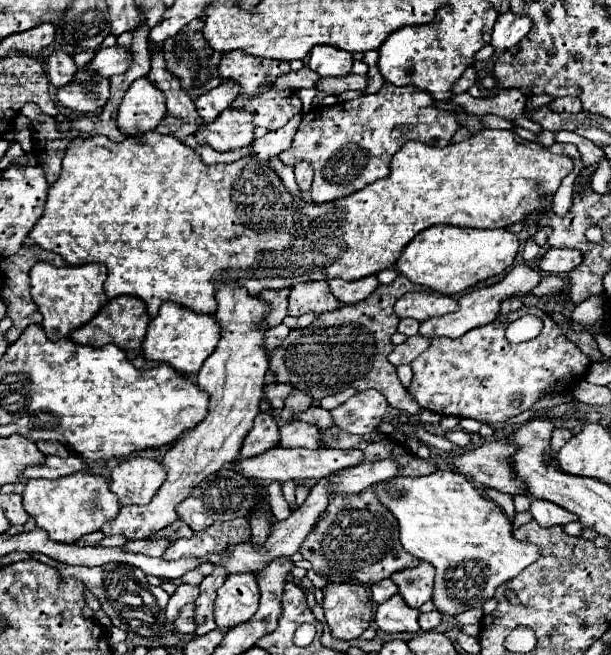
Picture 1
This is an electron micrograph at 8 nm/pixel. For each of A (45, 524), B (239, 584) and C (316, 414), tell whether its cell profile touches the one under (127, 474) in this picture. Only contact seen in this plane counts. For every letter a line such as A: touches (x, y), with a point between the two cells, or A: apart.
A: touches (113, 492)
B: apart
C: apart

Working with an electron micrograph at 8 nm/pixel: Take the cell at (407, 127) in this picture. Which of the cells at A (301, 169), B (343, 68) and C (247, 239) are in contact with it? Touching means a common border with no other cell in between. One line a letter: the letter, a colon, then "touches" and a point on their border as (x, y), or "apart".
A: touches (312, 169)
B: apart
C: touches (383, 177)

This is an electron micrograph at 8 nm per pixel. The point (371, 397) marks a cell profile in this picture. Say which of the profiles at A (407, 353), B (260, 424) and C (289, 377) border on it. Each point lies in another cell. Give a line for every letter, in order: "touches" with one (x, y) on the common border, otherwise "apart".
A: apart
B: apart
C: touches (378, 391)

